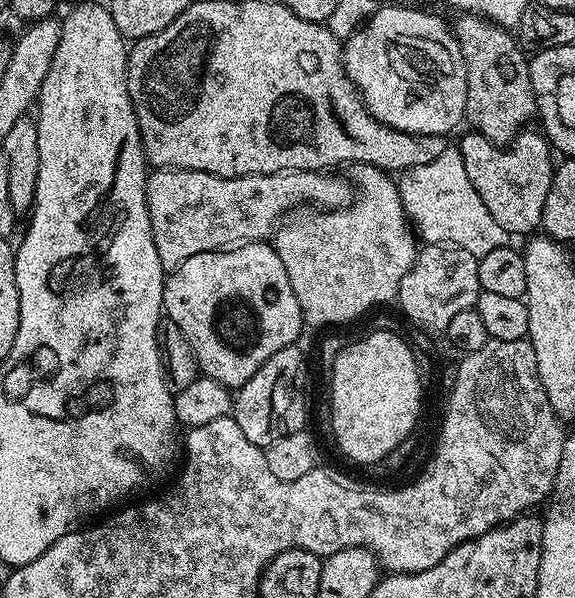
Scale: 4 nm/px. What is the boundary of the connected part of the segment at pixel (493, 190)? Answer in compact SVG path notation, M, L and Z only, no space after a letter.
M531 130L520 131L517 138L506 145L489 141L478 133L470 133L457 143L465 170L478 196L497 225L511 237L527 237L540 230L545 197L549 197L549 185L556 168L556 164L551 163L553 148L547 136Z

